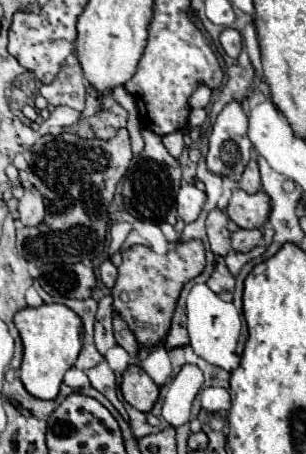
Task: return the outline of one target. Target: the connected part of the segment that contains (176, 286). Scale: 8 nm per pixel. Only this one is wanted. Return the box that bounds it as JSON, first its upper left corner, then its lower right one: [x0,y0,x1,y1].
[111,240,205,346]

